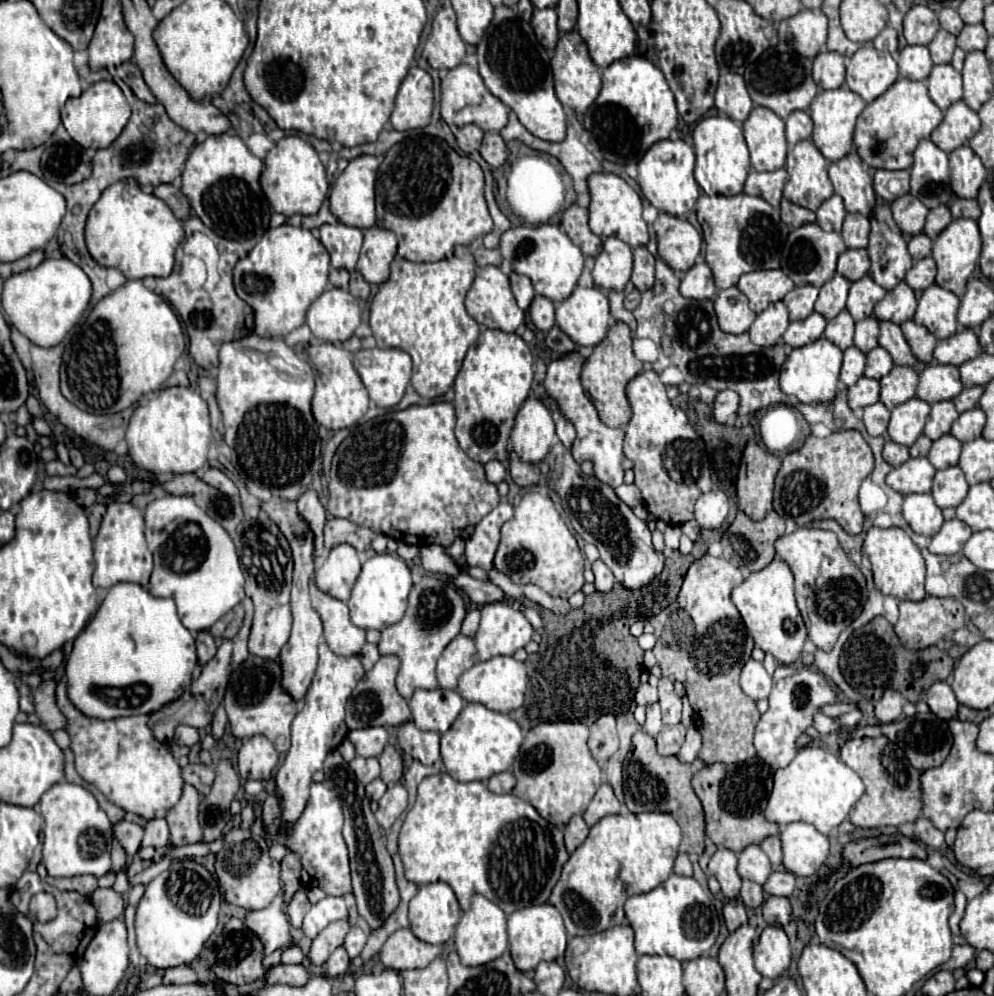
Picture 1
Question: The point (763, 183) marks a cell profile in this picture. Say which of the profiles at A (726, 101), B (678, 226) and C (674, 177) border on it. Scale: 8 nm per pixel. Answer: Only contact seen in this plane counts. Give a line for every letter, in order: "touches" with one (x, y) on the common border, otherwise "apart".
A: apart
B: apart
C: apart

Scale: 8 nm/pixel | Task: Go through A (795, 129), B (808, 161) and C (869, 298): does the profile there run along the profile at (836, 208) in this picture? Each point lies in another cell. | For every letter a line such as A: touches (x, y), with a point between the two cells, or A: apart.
A: apart
B: touches (824, 201)
C: apart

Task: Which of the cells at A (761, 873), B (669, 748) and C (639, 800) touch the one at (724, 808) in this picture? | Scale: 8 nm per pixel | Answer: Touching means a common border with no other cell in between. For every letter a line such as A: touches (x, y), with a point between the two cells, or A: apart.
A: touches (747, 846)
B: apart
C: touches (697, 796)

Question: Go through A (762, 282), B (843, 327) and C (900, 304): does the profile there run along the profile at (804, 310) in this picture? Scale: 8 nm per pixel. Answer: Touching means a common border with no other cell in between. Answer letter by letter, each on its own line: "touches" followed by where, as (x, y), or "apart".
A: touches (787, 293)
B: apart
C: apart

